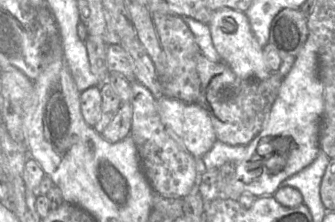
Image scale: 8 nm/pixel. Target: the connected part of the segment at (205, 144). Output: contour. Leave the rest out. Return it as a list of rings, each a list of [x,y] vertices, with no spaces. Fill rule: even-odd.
[[[163,95],[156,106],[167,131],[195,158],[202,158],[217,141],[210,116],[200,105]]]

